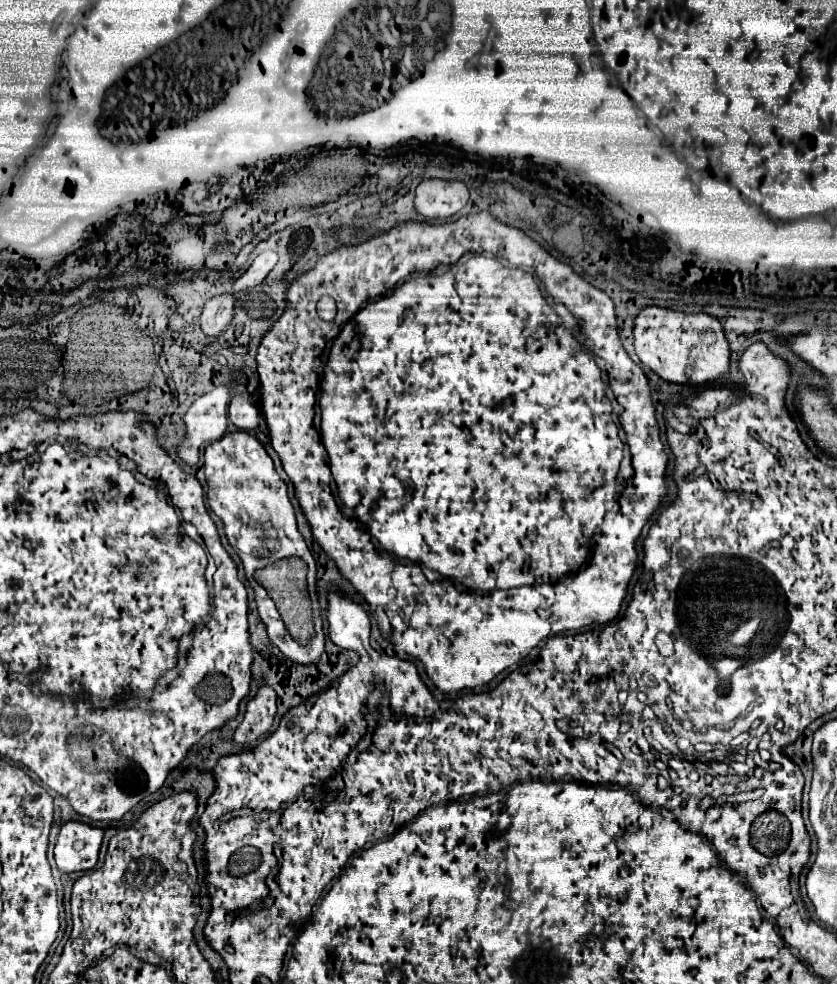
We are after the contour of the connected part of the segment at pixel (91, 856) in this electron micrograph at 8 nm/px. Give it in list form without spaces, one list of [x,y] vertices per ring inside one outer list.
[[[66,822],[60,828],[54,858],[60,872],[86,872],[96,866],[102,830],[86,822]]]

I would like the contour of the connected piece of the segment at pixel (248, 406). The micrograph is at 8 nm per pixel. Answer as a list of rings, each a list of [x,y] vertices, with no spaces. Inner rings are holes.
[[[232,402],[228,418],[240,430],[254,430],[260,420],[260,410],[252,402]]]

